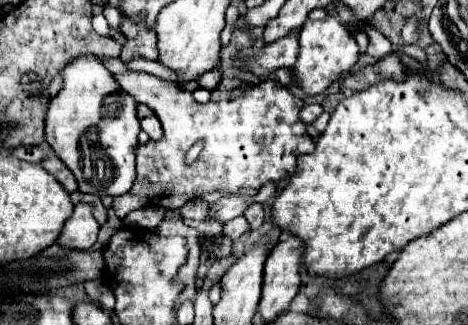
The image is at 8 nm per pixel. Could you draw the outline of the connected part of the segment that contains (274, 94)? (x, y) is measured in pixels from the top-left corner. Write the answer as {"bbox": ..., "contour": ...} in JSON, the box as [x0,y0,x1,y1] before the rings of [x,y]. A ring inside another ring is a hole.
{"bbox":[113,70,307,220],"contour":[[[125,70],[113,74],[113,78],[123,92],[147,104],[163,126],[159,140],[137,146],[137,180],[131,192],[113,198],[117,218],[123,220],[131,210],[145,206],[181,208],[193,198],[213,204],[221,196],[255,196],[261,186],[295,172],[297,156],[303,152],[301,144],[307,138],[307,126],[299,122],[303,102],[277,80],[267,78],[251,84],[241,78],[221,78],[219,86],[211,90],[211,100],[199,104],[177,82],[161,80],[147,72]],[[235,88],[241,88],[243,94],[233,96]],[[197,140],[205,142],[203,152],[193,164],[187,164],[185,154]]]}

